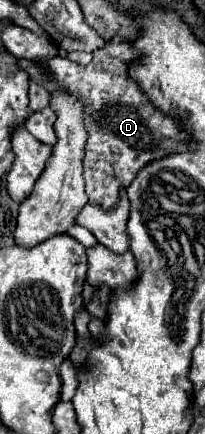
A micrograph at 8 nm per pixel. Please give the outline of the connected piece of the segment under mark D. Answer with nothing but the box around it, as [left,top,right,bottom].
[18,37,188,209]

